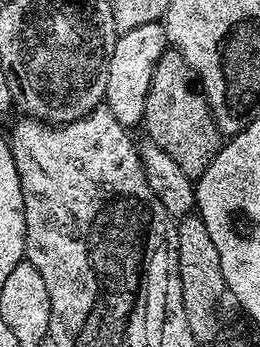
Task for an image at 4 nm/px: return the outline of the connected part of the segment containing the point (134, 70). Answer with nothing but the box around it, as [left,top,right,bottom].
[104,22,169,126]

